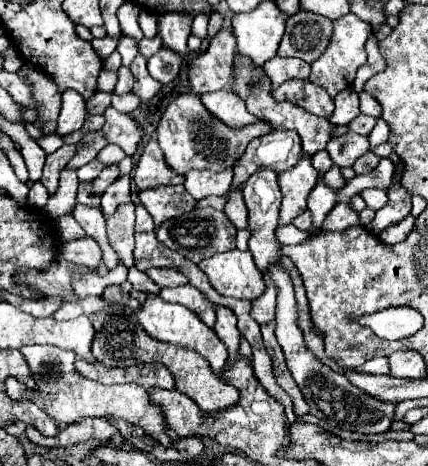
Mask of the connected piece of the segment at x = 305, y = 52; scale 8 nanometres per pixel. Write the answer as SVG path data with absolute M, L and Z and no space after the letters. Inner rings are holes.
M300 10L286 20L286 32L278 48L278 56L294 56L308 64L316 62L334 34L332 20Z

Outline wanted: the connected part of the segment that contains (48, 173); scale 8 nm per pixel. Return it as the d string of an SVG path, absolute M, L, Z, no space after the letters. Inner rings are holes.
M62 144L56 152L48 154L46 164L44 164L44 174L42 174L40 182L48 188L48 192L50 192L50 194L54 194L54 192L56 192L60 172L62 172L62 170L64 170L64 166L68 164L68 160L76 154L76 150L78 150L78 144Z

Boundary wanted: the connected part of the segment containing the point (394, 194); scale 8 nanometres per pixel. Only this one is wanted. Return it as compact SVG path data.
M402 186L388 188L388 198L388 204L376 210L376 218L366 226L372 234L380 234L410 214L410 192L406 192Z

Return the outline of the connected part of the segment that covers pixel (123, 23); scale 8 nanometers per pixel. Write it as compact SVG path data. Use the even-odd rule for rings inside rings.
M124 2L120 8L118 8L118 20L120 20L120 28L122 28L122 34L124 36L130 36L134 40L140 40L144 34L138 26L138 16L140 16L140 6L134 4L134 2Z

